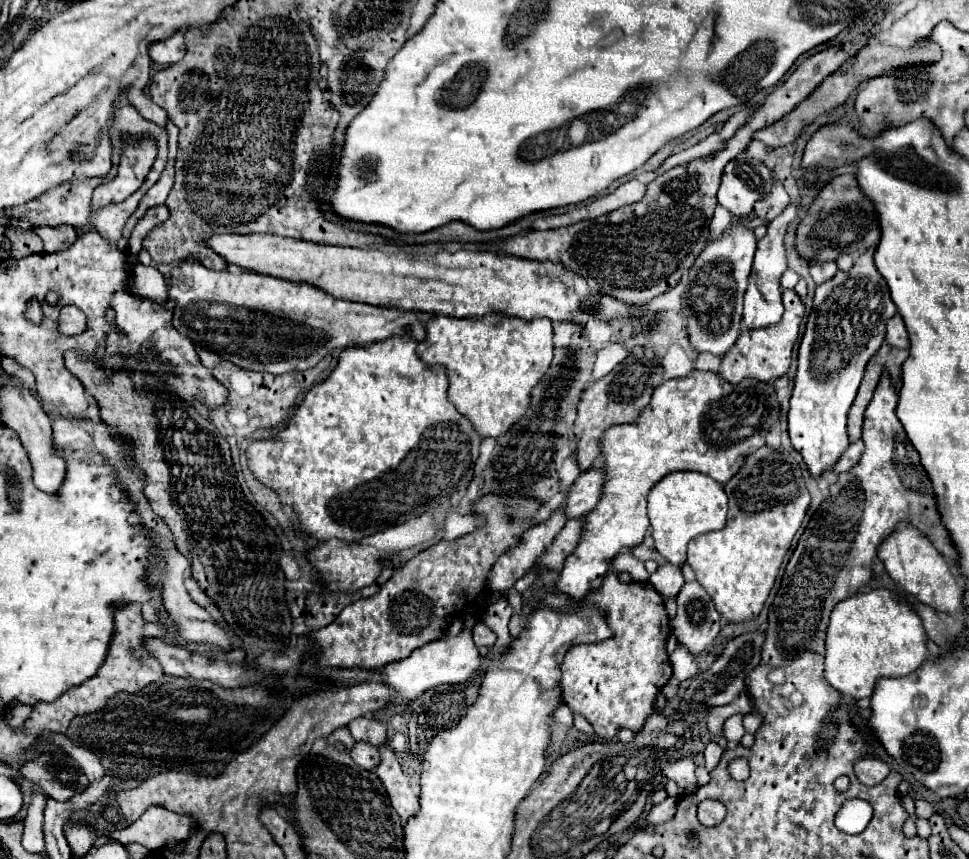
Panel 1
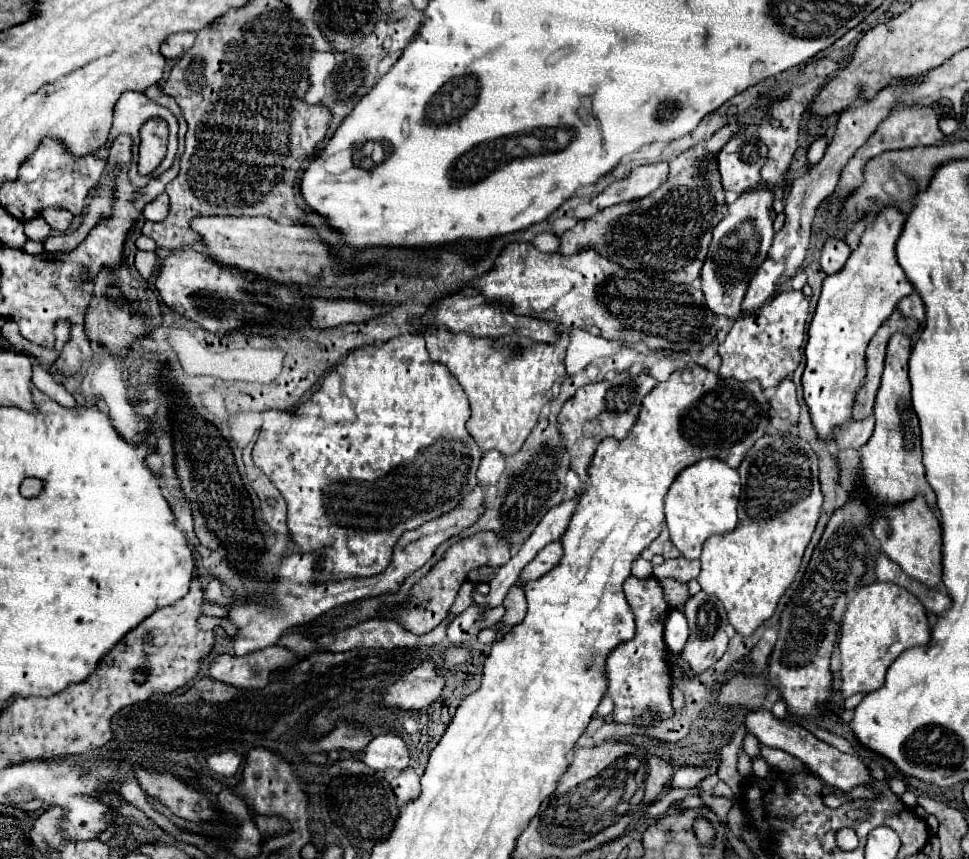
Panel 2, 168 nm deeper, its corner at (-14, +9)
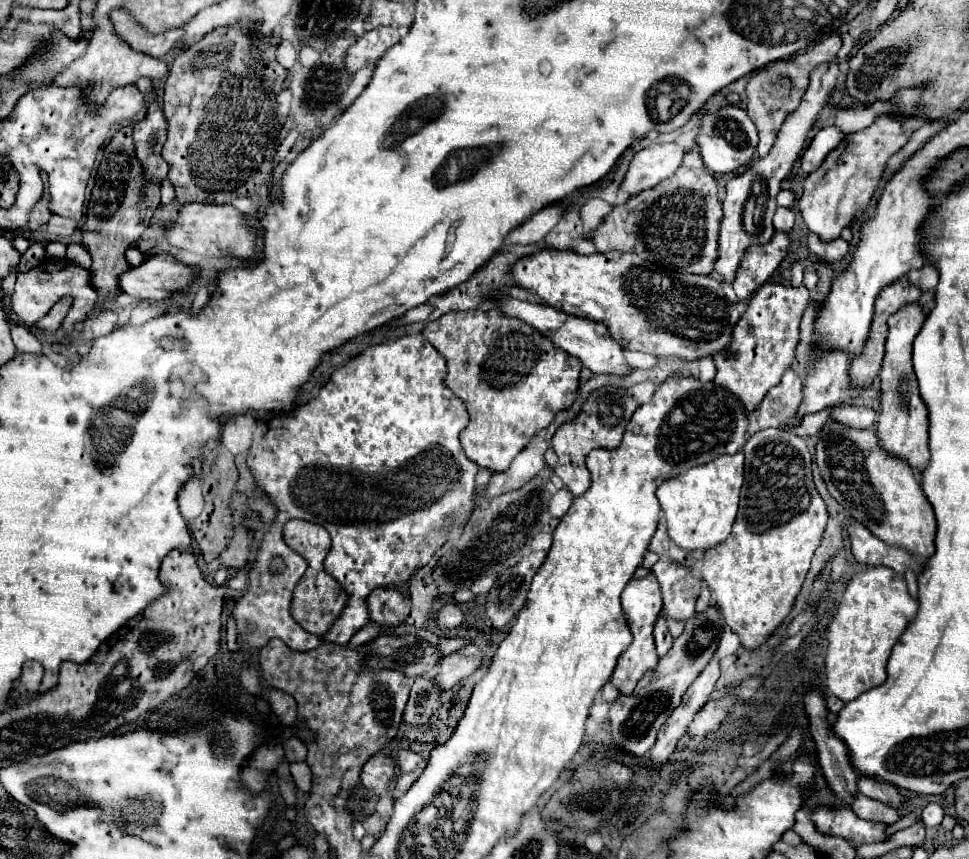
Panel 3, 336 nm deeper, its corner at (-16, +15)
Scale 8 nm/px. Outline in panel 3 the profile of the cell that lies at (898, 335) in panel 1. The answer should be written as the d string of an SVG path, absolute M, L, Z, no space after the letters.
M924 265L922 269L918 269L914 273L908 273L908 281L912 285L918 285L922 291L934 291L936 285L938 285L938 273L936 273L934 267Z

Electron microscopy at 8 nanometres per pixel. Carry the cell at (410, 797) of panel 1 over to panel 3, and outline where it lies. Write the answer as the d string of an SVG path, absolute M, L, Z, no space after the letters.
M415 773L401 774L396 779L396 790L400 793L405 793L416 781L417 777Z

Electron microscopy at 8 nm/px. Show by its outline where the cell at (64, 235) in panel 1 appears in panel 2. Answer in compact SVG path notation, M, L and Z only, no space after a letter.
M48 207L48 209L46 209L44 213L40 213L40 215L46 219L46 223L48 223L54 231L64 231L64 229L68 229L70 223L72 223L72 219L74 219L72 213L64 211L64 209L56 209L56 207Z

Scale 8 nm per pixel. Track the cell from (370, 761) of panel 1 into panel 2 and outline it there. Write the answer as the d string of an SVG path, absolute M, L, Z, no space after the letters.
M380 735L374 737L364 749L362 749L362 763L376 771L384 769L398 769L404 771L410 765L410 755L406 743L398 735Z

